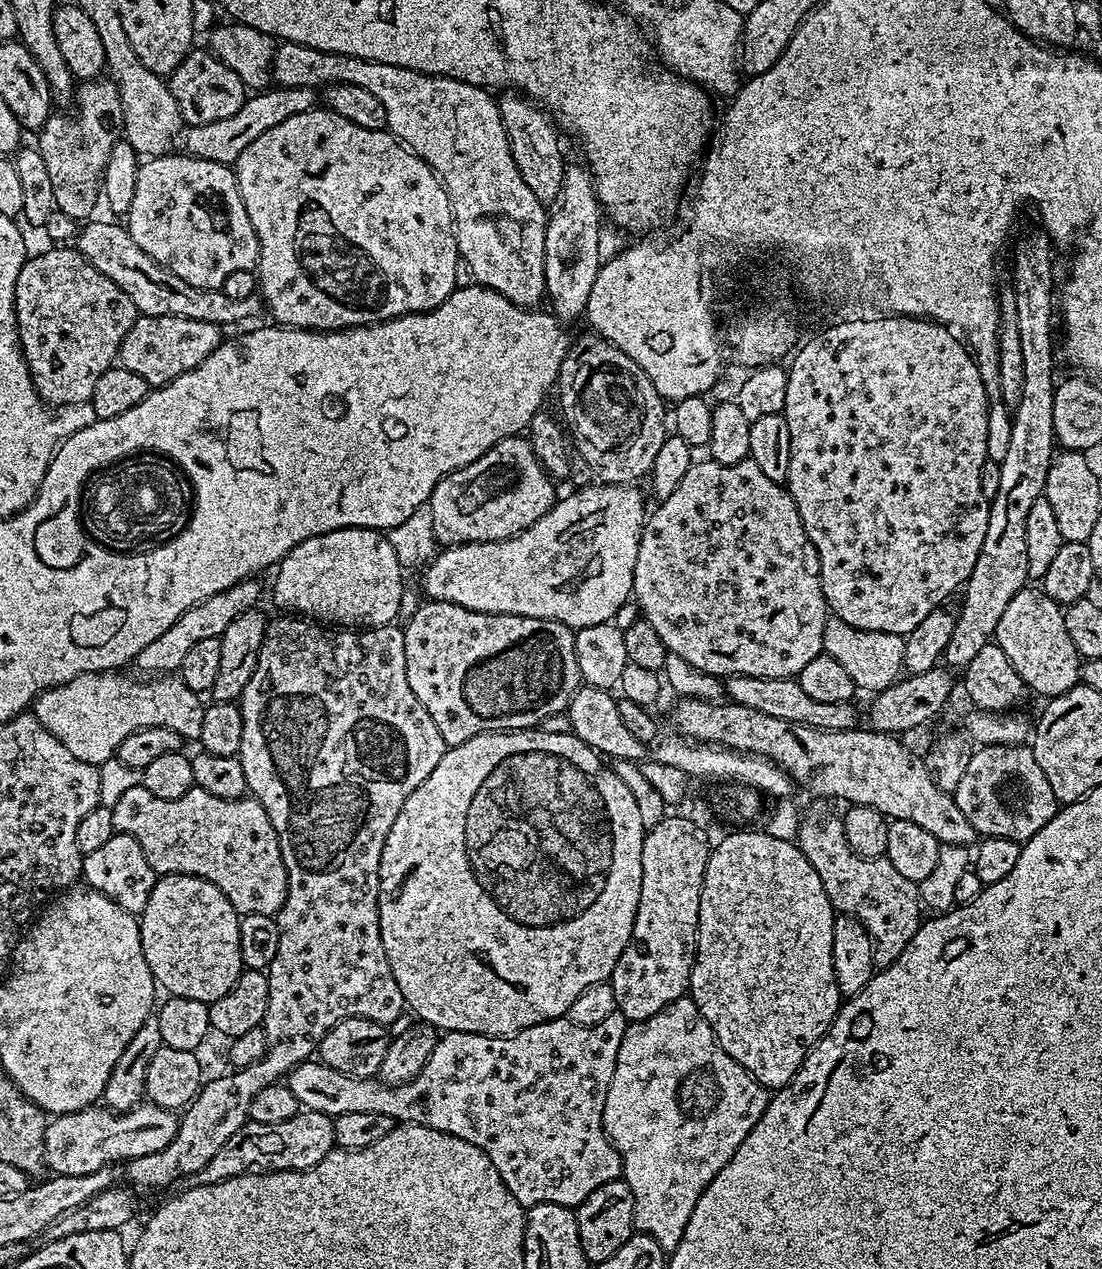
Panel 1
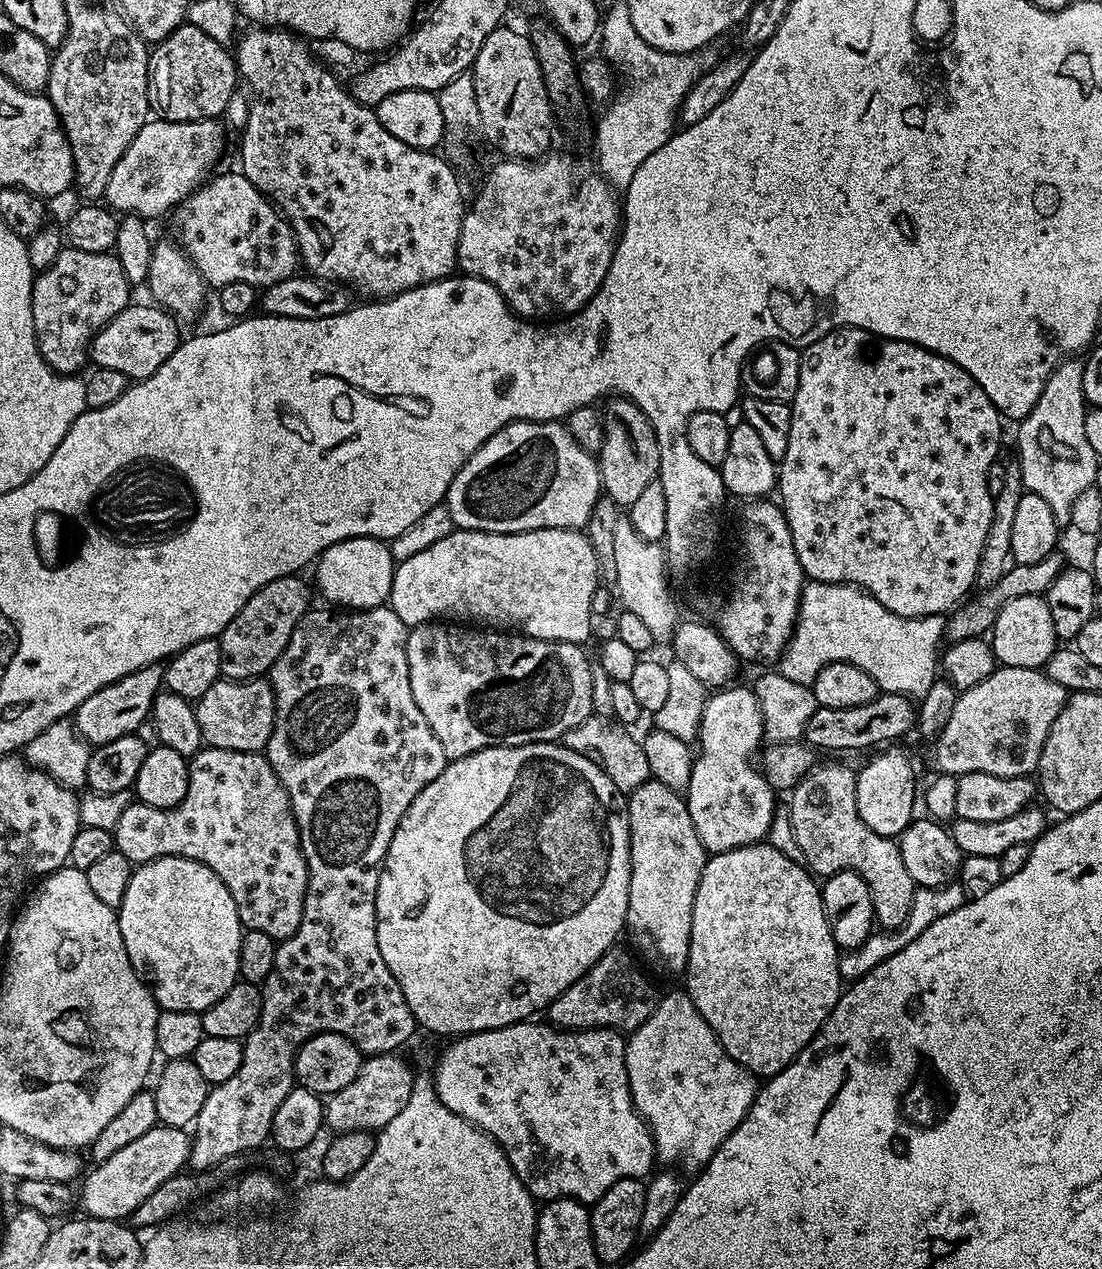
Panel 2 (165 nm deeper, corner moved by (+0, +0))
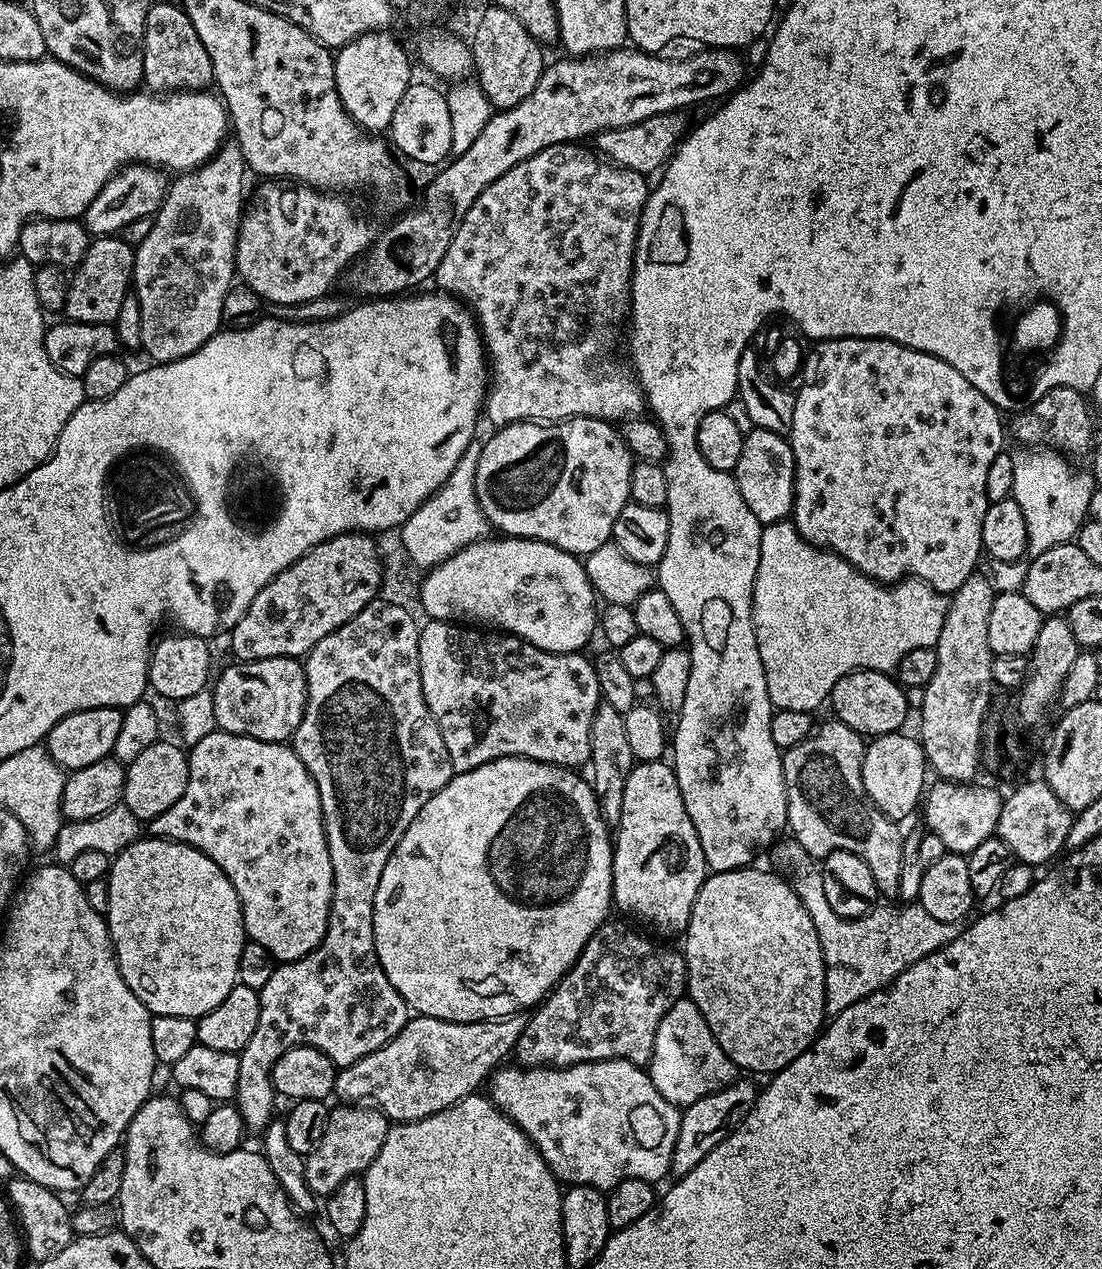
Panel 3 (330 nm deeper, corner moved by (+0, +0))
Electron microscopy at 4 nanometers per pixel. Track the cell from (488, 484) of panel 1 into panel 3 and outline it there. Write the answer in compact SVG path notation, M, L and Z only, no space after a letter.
M573 416L570 420L559 422L525 422L522 424L507 424L505 428L496 428L488 441L480 444L480 457L476 471L476 497L478 506L482 506L482 514L487 518L489 525L496 528L497 533L505 537L523 536L526 540L541 540L547 544L558 546L562 550L571 552L574 556L587 558L598 546L609 543L614 530L614 522L618 522L618 514L630 502L630 474L634 467L632 451L624 444L621 435L616 432L611 423L598 418Z

